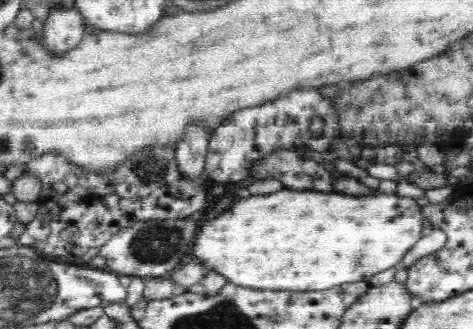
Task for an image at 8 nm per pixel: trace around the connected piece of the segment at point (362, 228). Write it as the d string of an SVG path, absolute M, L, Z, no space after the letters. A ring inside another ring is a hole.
M283 188L273 194L251 195L235 200L237 202L217 218L203 221L193 242L193 258L199 266L215 271L228 283L256 291L305 292L357 282L363 274L377 274L399 265L403 256L422 237L423 220L414 199L402 198L395 193L355 198Z

